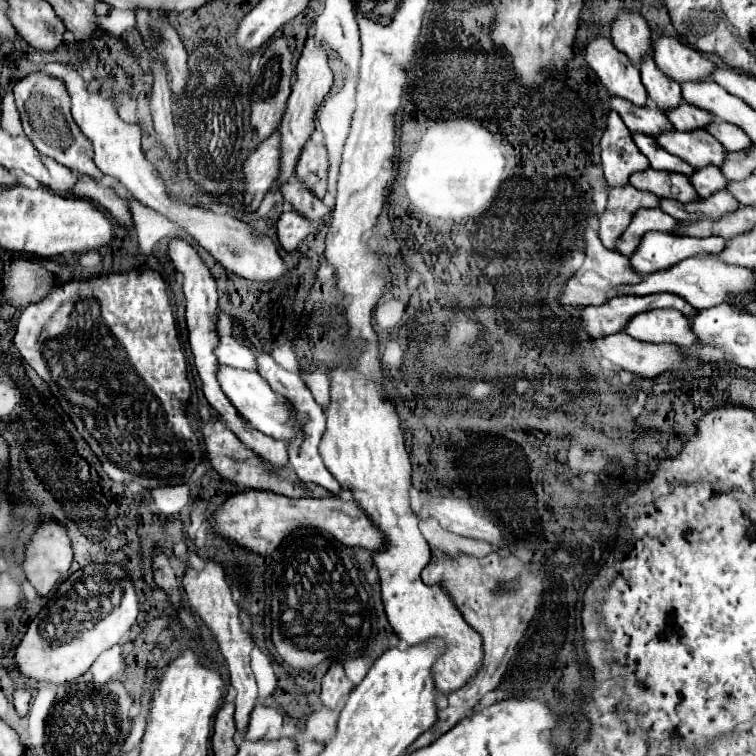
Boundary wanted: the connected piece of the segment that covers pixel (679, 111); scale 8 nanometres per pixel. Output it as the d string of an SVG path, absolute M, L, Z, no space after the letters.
M684 101L678 107L672 107L672 109L664 111L664 115L668 117L668 121L672 121L674 129L678 129L678 131L700 129L712 119L712 115L708 111L702 111L702 109L698 109L694 105L688 105Z

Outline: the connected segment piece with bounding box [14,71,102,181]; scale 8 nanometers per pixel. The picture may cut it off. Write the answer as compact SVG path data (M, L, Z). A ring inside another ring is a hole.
M42 71L30 73L14 85L14 97L16 97L16 107L20 111L20 119L24 125L24 133L42 155L52 157L60 165L64 165L72 171L78 171L80 175L88 175L96 181L102 179L102 173L98 171L98 167L92 161L92 155L94 155L92 145L74 125L74 119L70 115L70 97L68 97L62 81L50 77Z

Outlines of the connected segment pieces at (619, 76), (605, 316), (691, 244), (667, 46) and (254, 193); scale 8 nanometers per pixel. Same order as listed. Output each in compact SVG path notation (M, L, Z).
M594 37L586 45L584 59L610 93L640 107L646 103L648 95L640 81L638 67L634 67L628 55L616 49L608 37Z
M652 293L652 295L644 295L644 297L636 297L636 295L622 295L622 297L612 297L608 299L604 305L590 305L584 307L584 323L586 323L586 333L592 339L598 337L606 337L612 333L618 333L620 329L624 329L624 325L642 311L650 311L650 309L666 309L666 307L674 307L680 313L684 313L686 317L692 317L692 313L696 313L696 309L688 303L684 303L680 297L672 295L672 293Z
M650 231L640 237L640 245L628 257L630 267L636 273L652 273L660 269L668 269L674 263L696 257L696 255L710 255L720 253L724 249L724 239L720 237L676 237L662 231Z
M666 33L652 35L652 59L674 81L702 81L714 71L714 63L700 51L684 45L678 37Z
M278 129L264 139L246 159L244 163L244 205L248 211L256 211L262 197L270 191L270 187L276 183L280 175L280 133Z

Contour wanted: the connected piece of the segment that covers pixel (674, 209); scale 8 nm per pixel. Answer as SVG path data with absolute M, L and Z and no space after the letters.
M720 191L720 193L712 193L712 197L700 199L700 201L692 201L688 205L682 205L678 201L668 201L668 199L660 199L658 205L664 213L672 215L674 219L716 219L722 217L724 213L730 213L732 209L738 209L738 201L732 199L730 193Z

